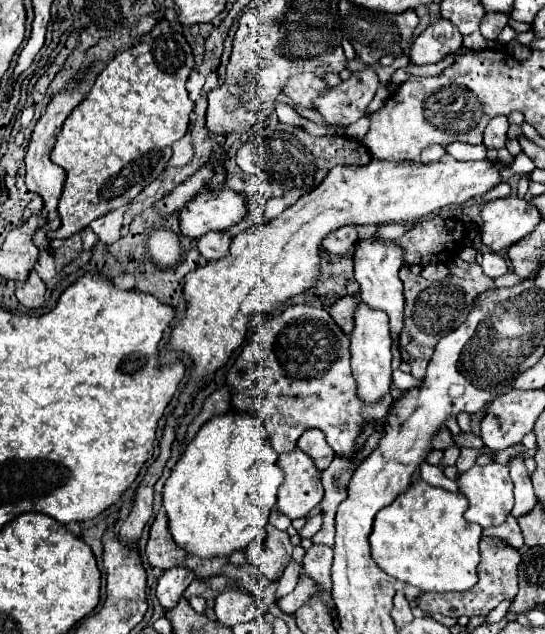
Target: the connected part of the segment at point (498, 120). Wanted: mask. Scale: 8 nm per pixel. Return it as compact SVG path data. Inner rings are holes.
M506 116L492 118L484 130L484 146L496 150L502 148L506 142L506 132L508 132L508 118Z

